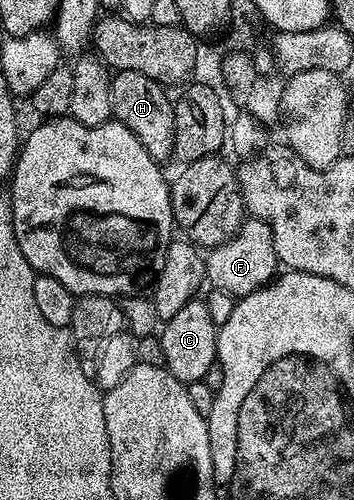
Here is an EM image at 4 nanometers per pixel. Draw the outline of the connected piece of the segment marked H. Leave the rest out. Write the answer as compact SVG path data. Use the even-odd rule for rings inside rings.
M131 70L117 71L110 79L110 87L112 88L112 112L116 121L124 124L124 128L128 128L128 132L132 132L132 136L136 136L140 144L144 144L144 152L148 152L148 156L152 156L159 164L165 163L165 158L169 159L174 153L174 102L166 95L167 87L140 72Z

